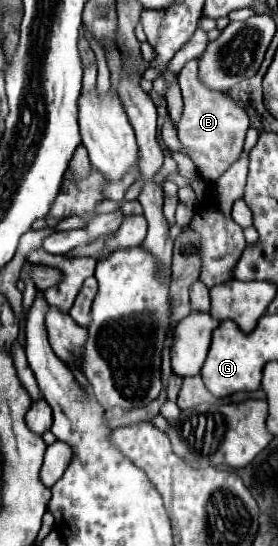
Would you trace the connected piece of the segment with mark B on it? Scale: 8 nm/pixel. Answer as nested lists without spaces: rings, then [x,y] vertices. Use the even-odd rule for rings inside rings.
[[[197,59],[189,61],[179,73],[179,85],[183,91],[183,113],[177,123],[179,141],[185,155],[197,165],[201,179],[207,185],[215,185],[217,179],[241,157],[245,145],[245,133],[249,129],[249,117],[245,109],[227,93],[207,91],[197,75]],[[185,71],[185,73],[183,73]]]

